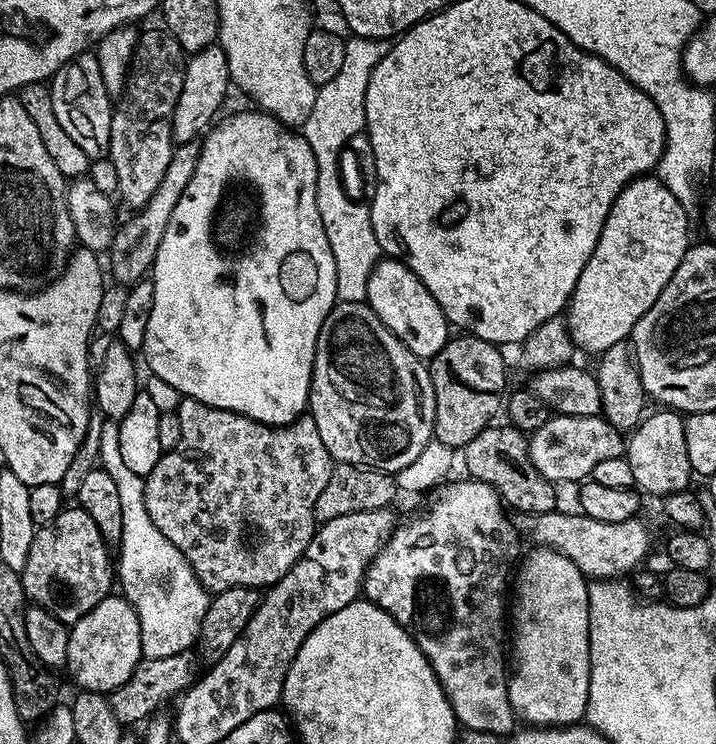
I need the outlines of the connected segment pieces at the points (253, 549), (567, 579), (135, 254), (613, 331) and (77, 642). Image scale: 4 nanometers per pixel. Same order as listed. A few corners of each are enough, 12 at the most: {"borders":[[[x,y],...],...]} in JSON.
{"borders":[[[187,398],[144,481],[209,593],[277,584],[334,467],[314,418]],[[523,557],[510,596],[510,706],[576,726],[590,686],[589,581]],[[176,144],[143,208],[116,229],[110,276],[131,286],[152,271],[200,144]],[[655,175],[610,206],[566,309],[577,349],[631,337],[688,252]],[[109,594],[68,633],[77,689],[111,694],[141,662],[140,623]]]}

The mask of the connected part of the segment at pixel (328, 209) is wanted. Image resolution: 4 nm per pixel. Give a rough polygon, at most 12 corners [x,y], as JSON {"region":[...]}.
{"region":[[352,36],[317,87],[301,133],[337,301],[367,301],[382,258],[367,203],[348,197],[340,154],[365,129],[366,87],[389,39]]}

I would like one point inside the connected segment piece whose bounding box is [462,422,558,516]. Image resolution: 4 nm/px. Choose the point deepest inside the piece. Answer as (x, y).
(499, 456)

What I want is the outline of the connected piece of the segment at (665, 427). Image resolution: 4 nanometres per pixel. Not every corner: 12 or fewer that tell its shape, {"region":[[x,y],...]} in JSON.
{"region":[[674,410],[641,419],[625,460],[643,493],[685,491],[694,473],[685,419]]}

